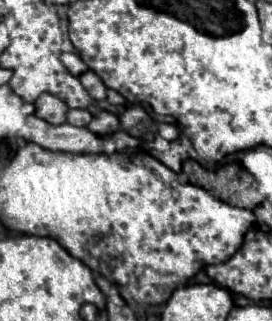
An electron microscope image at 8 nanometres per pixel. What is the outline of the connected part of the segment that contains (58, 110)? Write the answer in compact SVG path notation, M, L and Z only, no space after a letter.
M42 94L40 98L36 98L34 106L36 106L36 116L44 118L48 124L58 126L58 124L66 122L68 106L60 98L56 98L52 94Z

